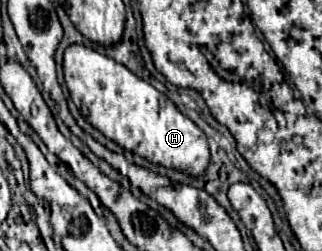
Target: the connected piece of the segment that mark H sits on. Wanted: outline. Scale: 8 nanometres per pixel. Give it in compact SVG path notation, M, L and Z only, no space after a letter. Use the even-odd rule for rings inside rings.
M70 44L64 52L64 80L74 104L82 114L86 112L86 120L106 138L150 162L178 168L192 176L206 170L210 162L206 134L184 116L168 96L132 74L124 64L118 64L94 48Z

